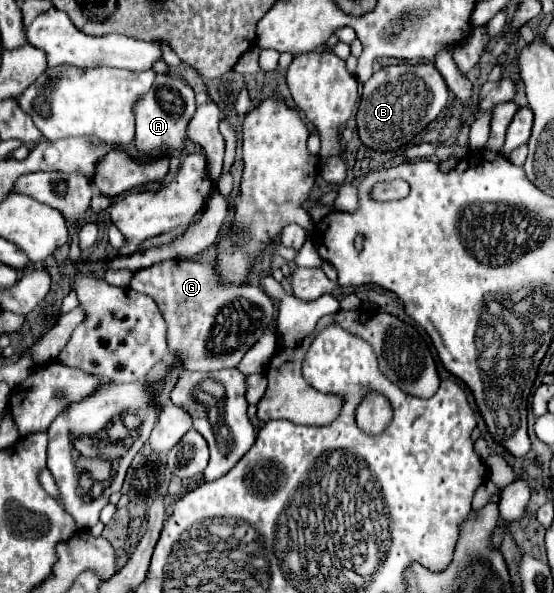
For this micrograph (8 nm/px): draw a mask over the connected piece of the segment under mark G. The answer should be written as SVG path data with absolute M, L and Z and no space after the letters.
M167 260L167 262L159 262L159 264L153 264L153 266L149 266L149 268L137 270L137 272L133 274L133 278L131 278L131 288L133 288L135 292L149 294L149 296L157 302L157 306L159 306L159 310L161 310L167 326L169 326L169 330L167 330L169 350L171 350L171 354L173 354L177 360L183 362L183 368L185 368L185 370L213 372L213 370L223 370L223 368L235 368L235 366L241 362L241 358L245 356L245 352L263 336L265 330L269 330L271 322L275 320L275 304L273 304L273 298L269 298L263 288L257 288L257 286L251 286L251 284L247 284L247 286L231 286L231 284L225 284L225 282L221 282L221 278L215 274L215 270L213 270L211 264L201 264L201 262L193 262L193 260Z

